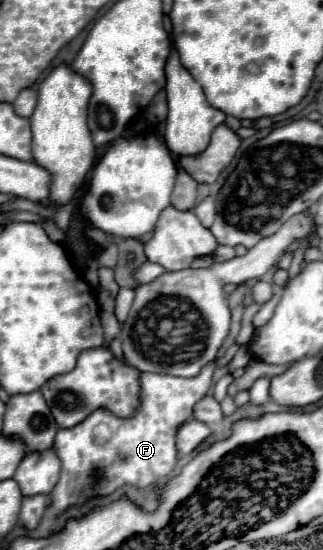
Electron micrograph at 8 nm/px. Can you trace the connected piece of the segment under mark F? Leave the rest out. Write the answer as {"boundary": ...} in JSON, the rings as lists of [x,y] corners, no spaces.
{"boundary":[[[211,361],[197,377],[189,379],[163,373],[143,373],[141,407],[135,417],[119,419],[105,409],[97,409],[77,427],[59,429],[53,449],[61,459],[61,477],[49,495],[51,505],[61,513],[73,503],[83,503],[97,495],[109,495],[121,485],[149,487],[167,477],[177,463],[175,431],[191,419],[195,401],[209,393],[215,365],[217,361]]]}

